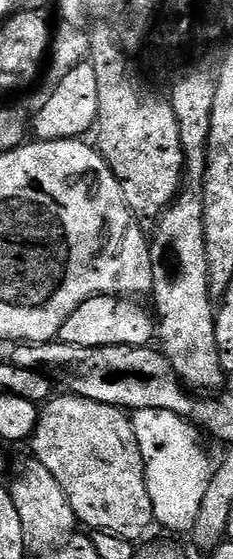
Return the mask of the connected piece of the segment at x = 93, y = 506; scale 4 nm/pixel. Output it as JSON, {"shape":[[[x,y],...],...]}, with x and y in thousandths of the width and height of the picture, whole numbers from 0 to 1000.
{"shape":[[[266,703],[253,714],[219,712],[176,730],[163,758],[137,780],[142,792],[142,819],[159,821],[172,832],[189,832],[189,839],[206,839],[223,853],[240,853],[258,875],[275,875],[356,945],[369,941],[386,943],[391,952],[459,950],[498,961],[592,968],[639,943],[665,941],[652,889],[635,886],[627,866],[618,818],[601,810],[601,796],[584,796],[584,775],[562,744],[519,728]]]}

